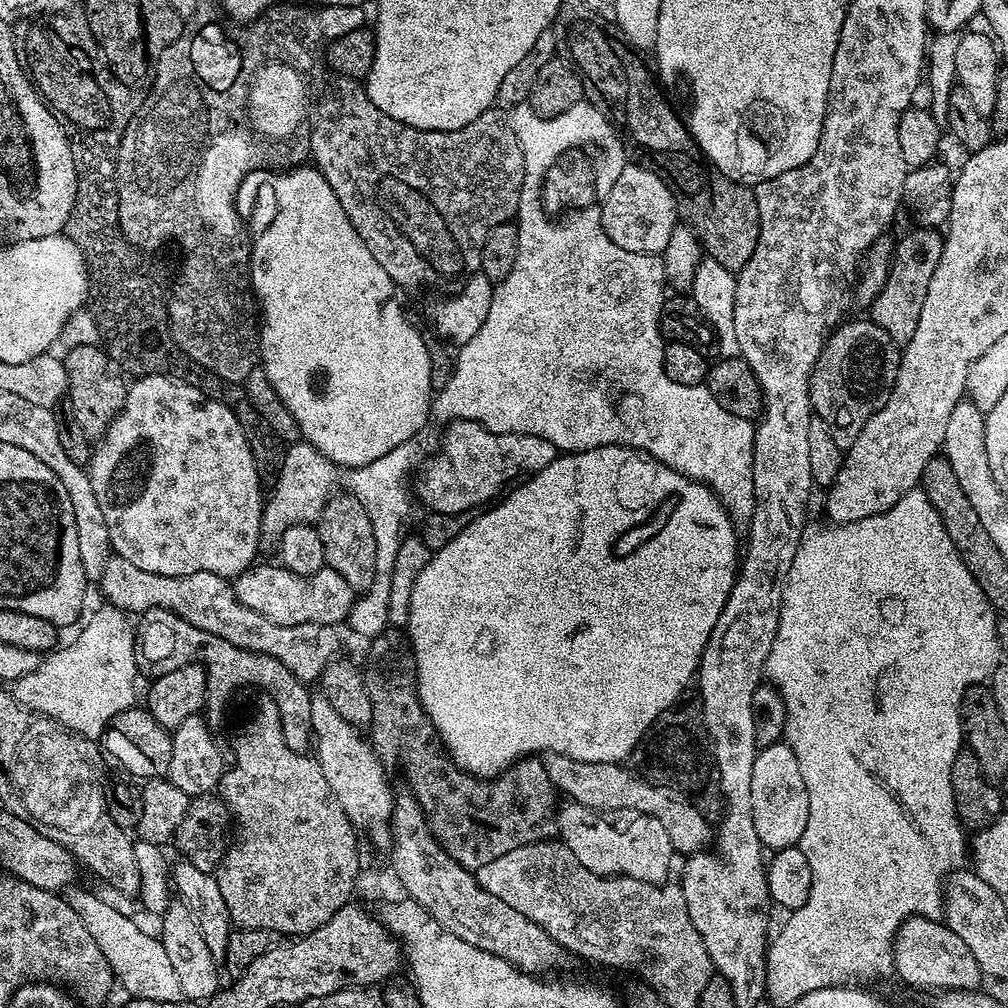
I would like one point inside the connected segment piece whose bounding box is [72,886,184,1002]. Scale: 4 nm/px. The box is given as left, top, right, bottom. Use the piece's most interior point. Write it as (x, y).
(139, 963)

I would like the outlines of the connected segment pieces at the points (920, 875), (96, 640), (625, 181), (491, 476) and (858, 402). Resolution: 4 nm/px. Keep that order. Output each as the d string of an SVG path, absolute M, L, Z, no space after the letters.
M917 486L911 488L905 496L898 498L898 502L890 510L886 510L882 514L874 514L870 518L862 518L854 521L853 524L832 524L828 528L812 528L813 526L805 527L804 537L800 539L798 546L798 554L794 554L794 562L792 563L792 572L788 576L787 582L784 583L784 597L782 598L782 606L780 607L780 625L778 626L778 634L774 638L774 646L770 646L770 654L767 662L764 663L764 670L767 679L775 684L780 689L782 698L786 702L786 726L784 727L784 736L787 744L794 750L794 758L798 758L798 766L802 770L802 778L806 782L806 790L810 798L810 818L806 822L806 830L802 830L802 838L798 847L802 850L802 854L806 854L806 862L810 862L810 870L812 871L812 885L810 886L810 898L806 898L806 902L801 908L795 909L791 913L792 916L784 924L784 929L780 932L780 937L773 939L768 945L766 953L766 967L768 970L767 989L770 996L774 996L774 1000L778 1004L790 1006L798 998L802 998L802 994L810 994L810 990L822 990L823 988L834 988L837 986L847 985L849 982L864 982L860 980L876 980L879 976L893 975L894 965L892 963L892 944L896 940L896 932L900 929L902 921L907 920L909 916L927 916L930 920L940 920L944 914L944 881L961 867L960 864L965 863L966 853L969 851L970 844L964 835L966 829L960 823L960 818L956 814L956 803L954 802L954 786L952 785L952 767L954 766L954 758L962 751L962 733L960 730L960 703L962 702L962 694L971 684L979 684L981 682L991 681L1000 667L1002 667L1002 657L1000 653L1000 644L998 638L998 630L996 623L998 621L998 613L992 607L990 601L986 598L986 594L982 594L982 586L978 586L978 582L972 577L971 570L964 565L964 560L958 554L958 550L954 546L954 542L950 542L950 534L946 534L946 526L942 526L942 518L938 518L938 510L934 510L934 502L930 502L930 498L924 492L923 487Z
M103 606L88 621L83 621L84 629L76 636L73 644L64 649L53 650L43 657L38 670L26 674L21 680L15 681L14 699L28 708L31 712L48 716L57 720L67 728L89 738L103 737L104 727L114 718L114 714L122 714L122 710L133 707L136 700L136 676L138 665L136 662L136 638L134 624L130 621L129 613L120 608Z
M625 163L614 186L603 193L604 204L599 205L600 217L614 246L622 246L624 252L655 256L666 250L670 234L678 226L678 209L676 199L663 178L643 163L640 164Z
M453 420L445 428L448 429L440 440L440 449L428 461L423 461L424 469L422 464L420 477L419 472L415 477L416 484L414 480L415 499L419 503L421 500L428 512L451 516L459 512L471 513L472 508L479 509L495 501L505 491L507 480L515 481L538 470L546 470L546 466L550 466L558 455L558 449L546 442L546 438L492 432L473 420Z
M871 318L845 319L829 335L808 379L812 411L826 422L838 447L846 450L862 434L862 426L888 401L898 374L901 349Z

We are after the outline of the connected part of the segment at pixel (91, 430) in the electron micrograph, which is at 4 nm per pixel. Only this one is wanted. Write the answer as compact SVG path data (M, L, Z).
M99 343L69 348L63 353L62 359L68 375L66 404L72 407L69 408L70 414L89 438L99 438L124 408L124 399L128 393L125 377L108 359L108 353Z

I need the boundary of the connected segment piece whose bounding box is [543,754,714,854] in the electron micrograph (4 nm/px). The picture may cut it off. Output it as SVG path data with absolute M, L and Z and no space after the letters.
M568 756L543 757L546 766L546 774L550 774L550 780L557 793L564 792L569 801L581 804L595 810L597 813L620 812L623 808L629 808L629 813L641 816L653 816L666 826L666 834L670 834L670 842L677 853L695 854L705 851L704 844L713 839L714 832L708 824L709 817L703 816L694 805L679 794L673 794L663 786L648 783L643 776L635 771L627 772L623 763L599 764L598 762L578 762Z

